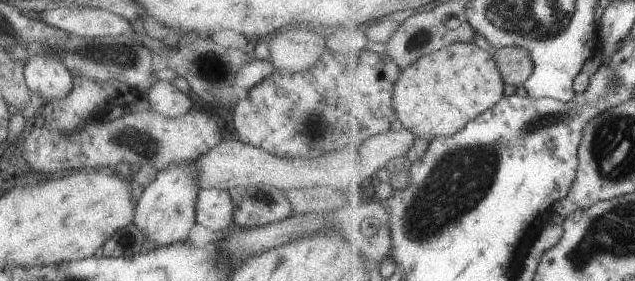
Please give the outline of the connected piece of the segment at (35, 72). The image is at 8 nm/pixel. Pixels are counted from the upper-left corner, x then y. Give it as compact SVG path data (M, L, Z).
M31 55L23 66L24 83L33 94L40 95L41 101L62 99L72 89L72 75L68 69L46 55Z

